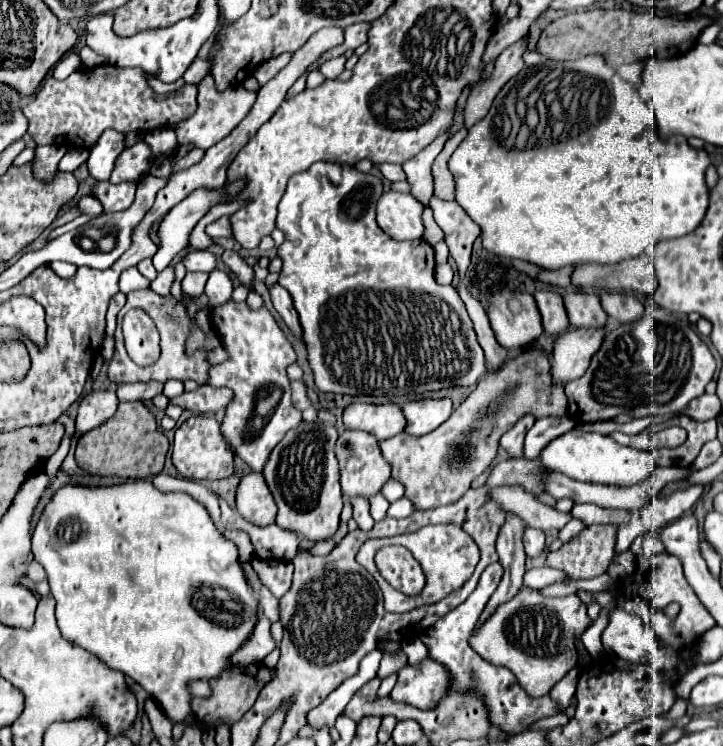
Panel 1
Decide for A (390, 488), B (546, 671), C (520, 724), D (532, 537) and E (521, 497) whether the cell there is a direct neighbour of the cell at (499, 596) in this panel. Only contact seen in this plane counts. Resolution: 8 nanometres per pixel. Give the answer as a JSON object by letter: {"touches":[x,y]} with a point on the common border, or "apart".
{"A":"apart","B":{"touches":[500,605]},"C":{"touches":[493,592]},"D":{"touches":[523,544]},"E":{"touches":[519,517]}}

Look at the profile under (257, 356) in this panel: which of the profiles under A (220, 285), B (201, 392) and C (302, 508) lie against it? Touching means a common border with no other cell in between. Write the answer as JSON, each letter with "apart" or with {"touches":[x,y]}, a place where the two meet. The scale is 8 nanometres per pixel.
{"A":{"touches":[221,304]},"B":{"touches":[225,387]},"C":{"touches":[278,443]}}

